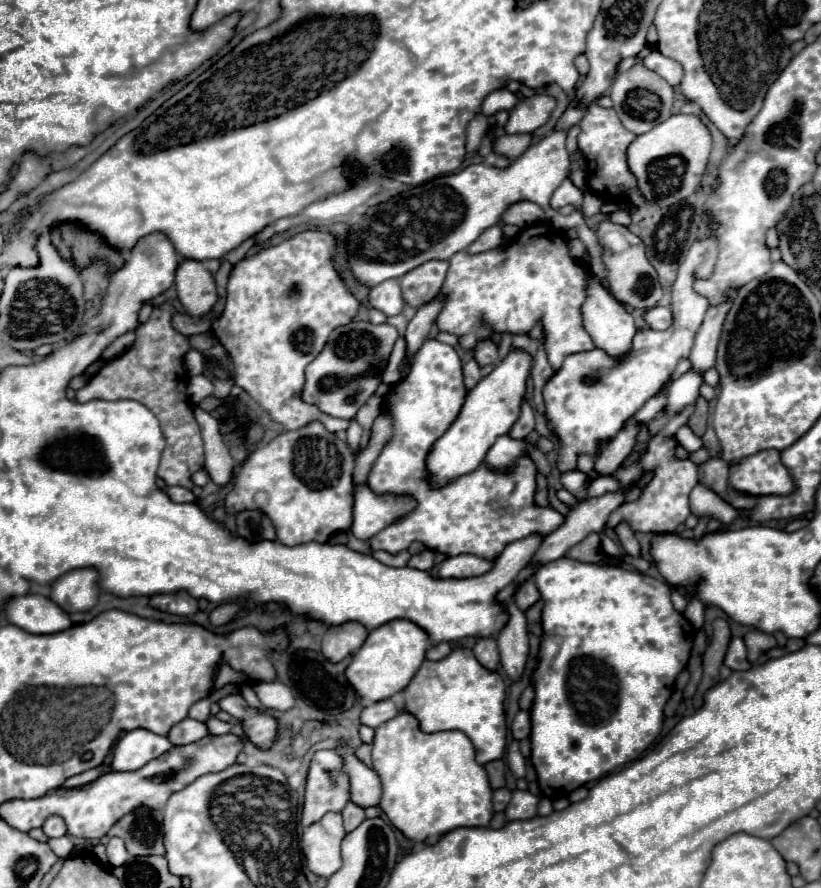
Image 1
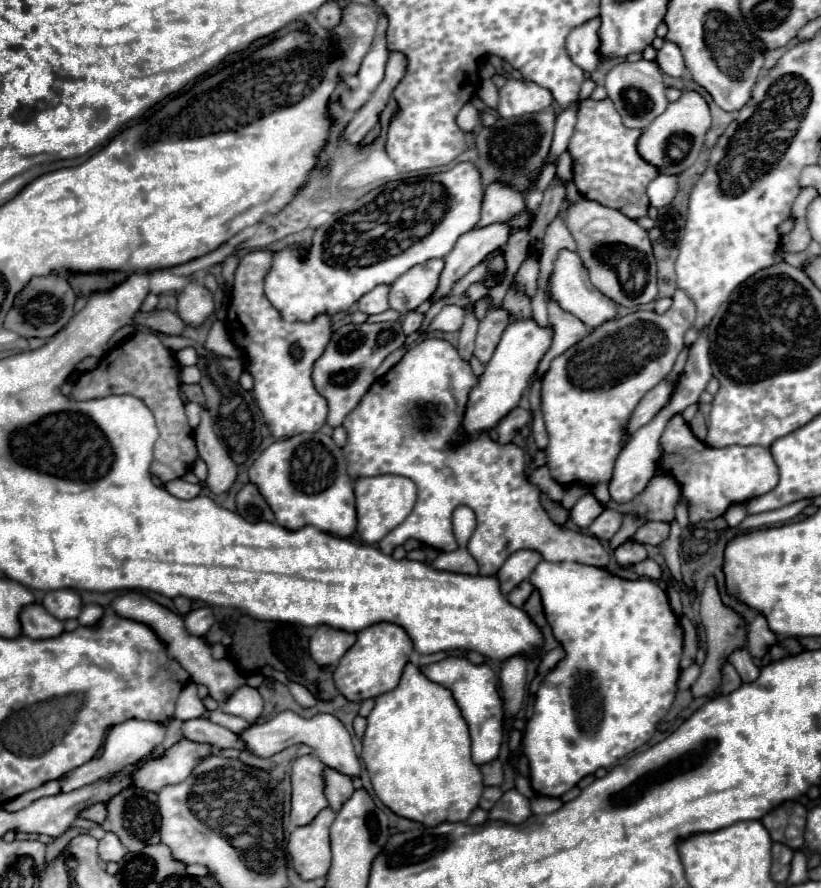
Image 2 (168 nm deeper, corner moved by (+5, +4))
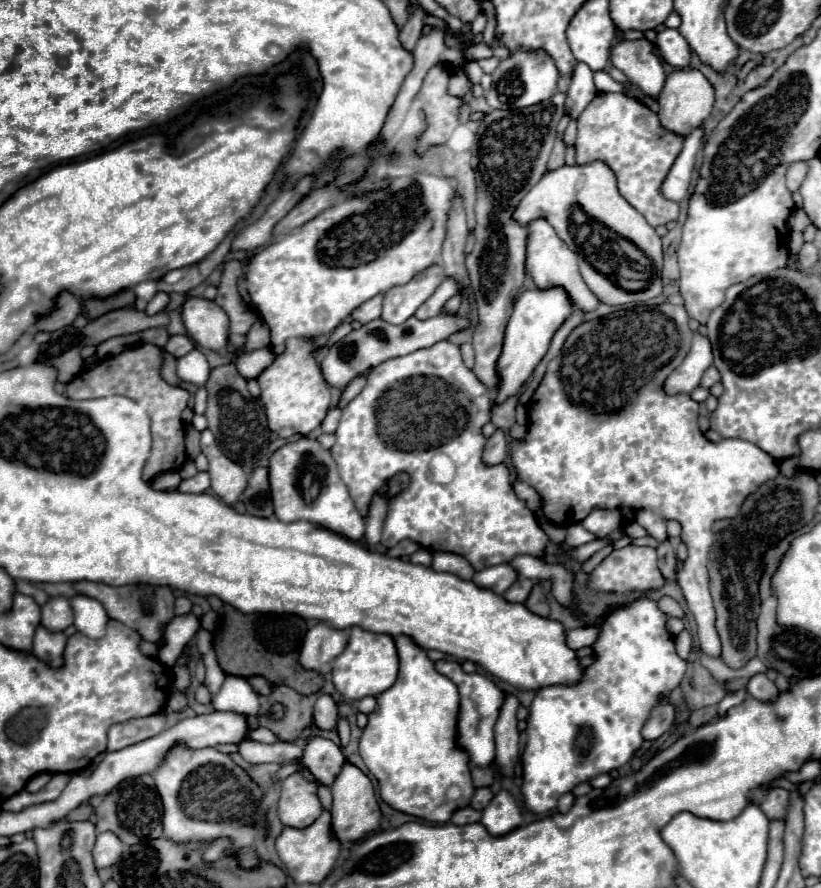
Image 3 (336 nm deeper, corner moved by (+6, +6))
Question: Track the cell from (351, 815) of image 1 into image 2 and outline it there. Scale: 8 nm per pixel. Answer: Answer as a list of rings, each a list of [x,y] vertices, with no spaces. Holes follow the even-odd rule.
[[[331,768],[325,770],[325,796],[329,800],[329,808],[333,812],[339,812],[339,808],[343,808],[343,804],[351,798],[351,792],[355,792],[353,782],[349,776],[343,776]]]

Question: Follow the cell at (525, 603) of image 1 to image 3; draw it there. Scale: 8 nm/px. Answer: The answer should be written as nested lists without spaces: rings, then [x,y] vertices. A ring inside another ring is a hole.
[[[518,578],[518,580],[514,582],[514,586],[510,586],[510,590],[506,590],[504,598],[506,598],[508,602],[526,602],[532,586],[534,586],[534,580]]]

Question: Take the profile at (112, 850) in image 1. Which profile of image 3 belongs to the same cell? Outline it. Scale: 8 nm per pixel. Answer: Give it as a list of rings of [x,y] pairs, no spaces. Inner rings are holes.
[[[102,832],[98,834],[98,840],[96,840],[96,846],[94,846],[94,864],[96,868],[108,868],[112,864],[116,864],[116,860],[120,858],[122,854],[122,848],[124,844],[110,832]]]

